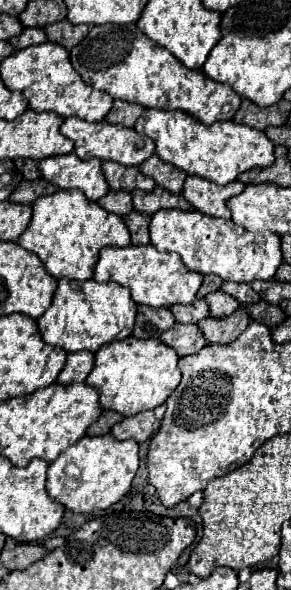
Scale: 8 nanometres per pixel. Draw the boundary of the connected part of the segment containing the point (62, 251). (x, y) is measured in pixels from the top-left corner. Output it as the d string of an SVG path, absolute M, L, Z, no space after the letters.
M60 190L52 196L40 196L34 200L32 220L26 232L18 238L18 244L28 252L34 252L54 278L70 278L82 282L92 278L100 248L128 246L130 232L120 216L106 212L96 202L86 200L84 192Z

